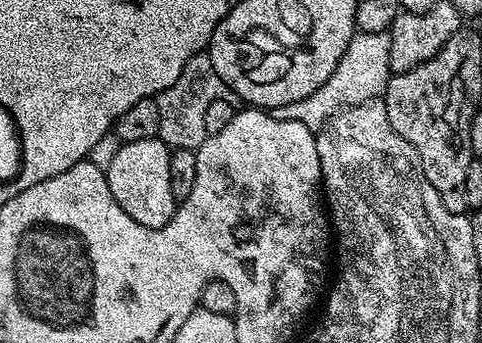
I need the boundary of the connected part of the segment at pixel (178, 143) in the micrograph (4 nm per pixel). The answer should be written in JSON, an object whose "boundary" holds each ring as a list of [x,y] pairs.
{"boundary":[[[199,52],[188,60],[171,87],[165,88],[155,98],[160,119],[158,136],[172,150],[191,149],[195,151],[205,138],[202,119],[204,112],[207,111],[207,103],[213,103],[215,99],[234,102],[236,97],[230,86],[215,71],[208,52]]]}

